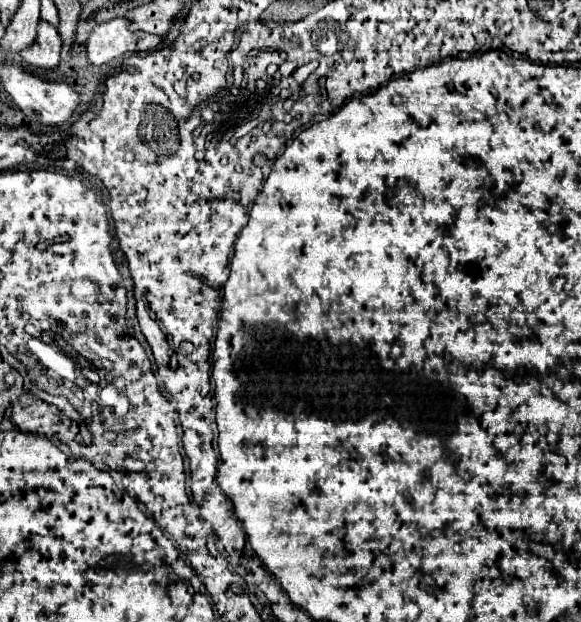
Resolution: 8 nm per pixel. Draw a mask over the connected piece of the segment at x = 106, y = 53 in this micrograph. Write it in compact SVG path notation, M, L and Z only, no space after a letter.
M116 17L116 19L110 19L106 23L100 23L92 29L90 37L86 39L86 53L88 53L88 59L92 65L102 65L102 63L108 63L116 57L120 57L122 53L146 53L146 51L152 51L156 47L160 47L160 37L158 35L150 35L150 33L142 33L142 31L134 31L130 33L128 29L130 21L124 19L124 17Z

